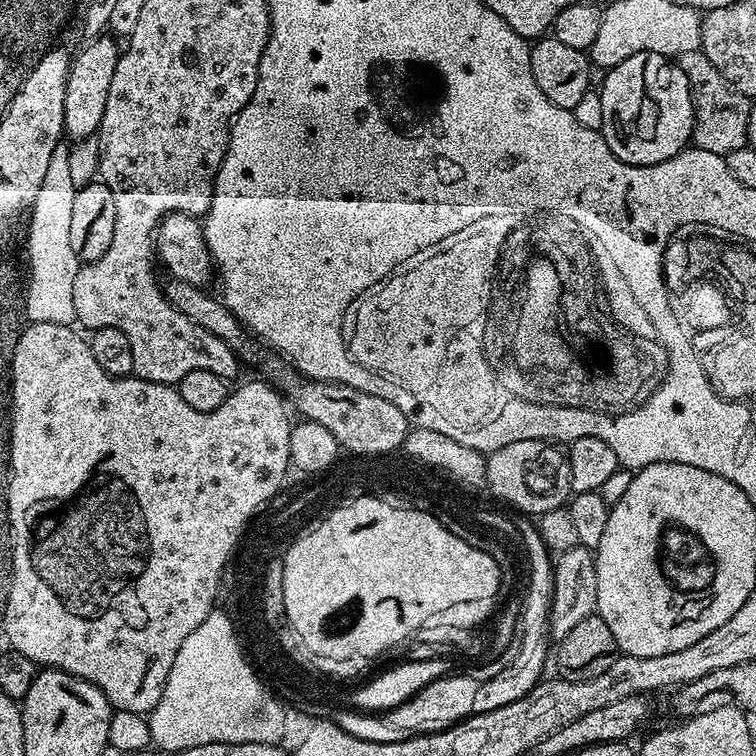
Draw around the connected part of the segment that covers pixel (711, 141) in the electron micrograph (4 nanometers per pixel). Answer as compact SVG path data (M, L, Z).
M697 50L682 54L678 63L692 88L692 105L696 107L691 143L702 150L710 150L710 154L723 157L728 156L730 150L745 147L748 143L748 122L753 101L728 84L726 78L722 78L722 74L714 70L714 64L706 58L704 52Z

